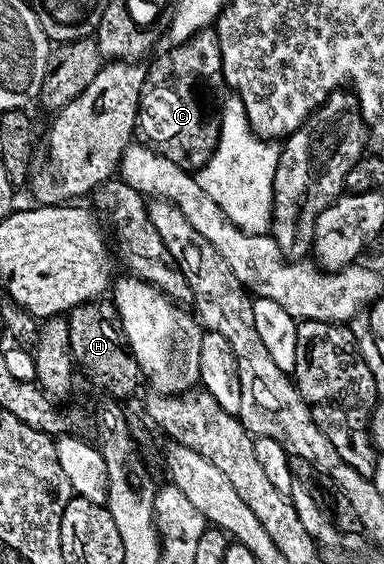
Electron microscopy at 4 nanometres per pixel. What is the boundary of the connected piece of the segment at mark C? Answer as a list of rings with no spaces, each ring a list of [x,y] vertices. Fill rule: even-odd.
[[[217,27],[200,30],[182,44],[170,46],[154,61],[149,61],[146,81],[138,103],[137,131],[141,139],[159,152],[168,162],[176,162],[194,174],[205,166],[220,138],[220,109],[223,93],[210,92],[223,83],[222,55]]]

